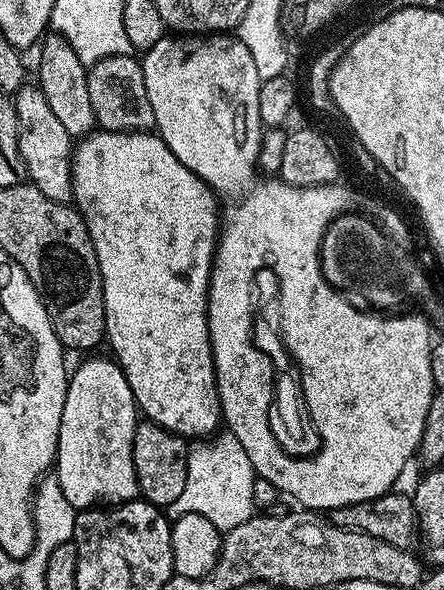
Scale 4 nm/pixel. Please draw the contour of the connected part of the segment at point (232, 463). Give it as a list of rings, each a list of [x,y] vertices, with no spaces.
[[[223,434],[218,440],[210,443],[200,442],[189,449],[185,489],[174,503],[164,509],[165,516],[171,522],[184,514],[201,514],[214,523],[216,529],[226,533],[242,522],[250,520],[254,514],[254,482],[256,475],[246,450],[233,434]]]

